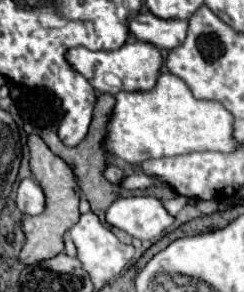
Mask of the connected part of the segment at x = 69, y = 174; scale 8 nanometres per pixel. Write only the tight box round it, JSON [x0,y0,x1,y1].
[21,134,79,264]

